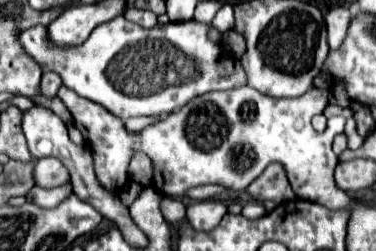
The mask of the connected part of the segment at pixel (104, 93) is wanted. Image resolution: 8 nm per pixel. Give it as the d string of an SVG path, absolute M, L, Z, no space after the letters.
M117 16L99 24L87 42L73 50L49 48L45 44L47 28L41 24L21 30L17 40L27 54L41 62L43 68L57 72L69 90L101 104L113 116L121 120L133 116L153 116L161 120L205 92L247 86L247 74L241 62L209 38L211 28L211 24L189 20L169 22L147 30Z

